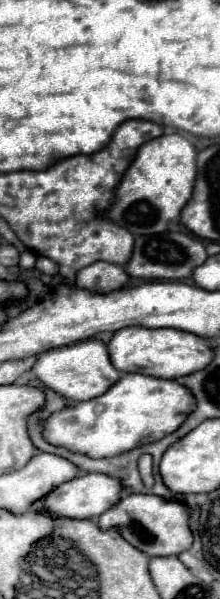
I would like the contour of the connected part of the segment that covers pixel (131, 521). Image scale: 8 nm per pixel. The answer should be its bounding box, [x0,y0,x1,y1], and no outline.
[98,495,192,557]

